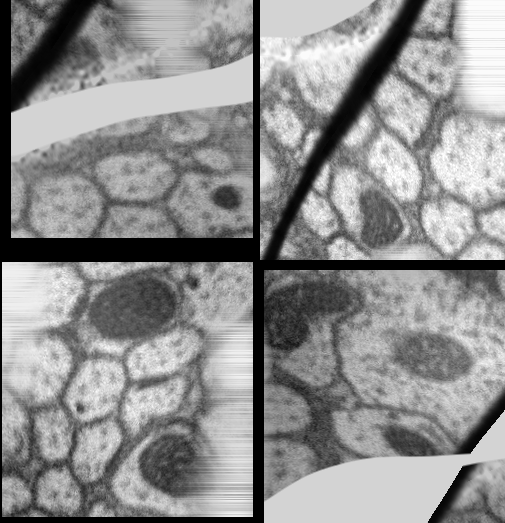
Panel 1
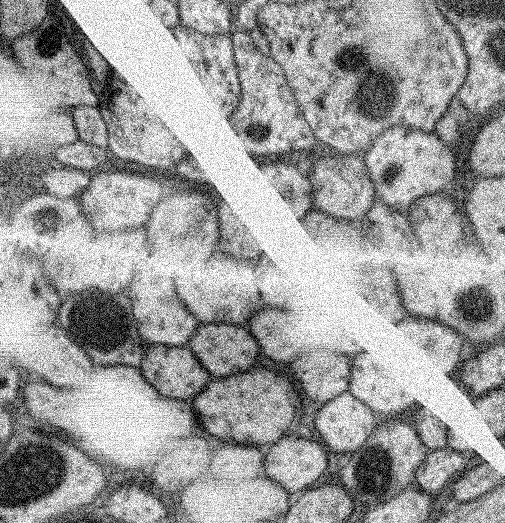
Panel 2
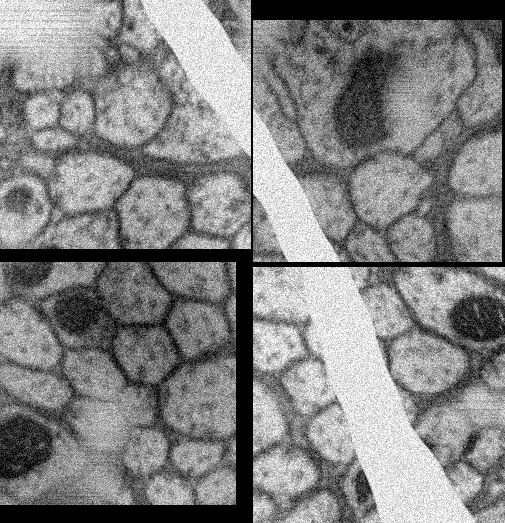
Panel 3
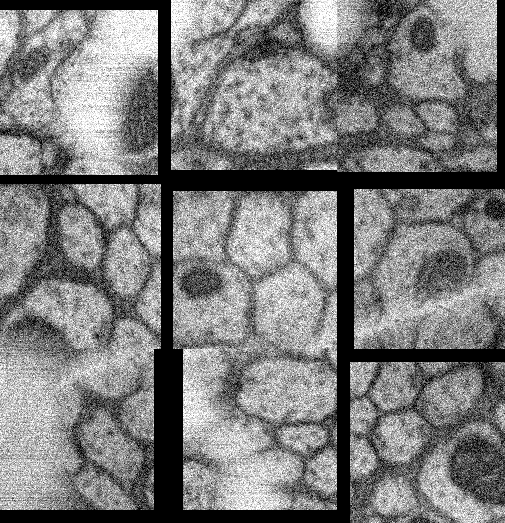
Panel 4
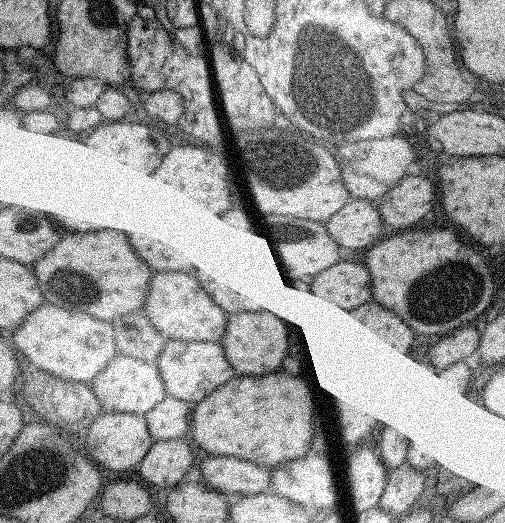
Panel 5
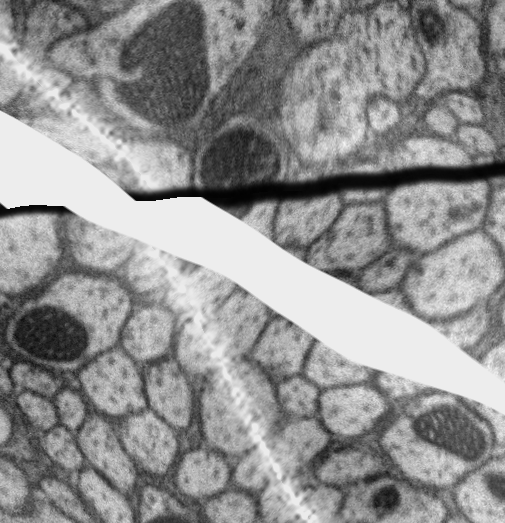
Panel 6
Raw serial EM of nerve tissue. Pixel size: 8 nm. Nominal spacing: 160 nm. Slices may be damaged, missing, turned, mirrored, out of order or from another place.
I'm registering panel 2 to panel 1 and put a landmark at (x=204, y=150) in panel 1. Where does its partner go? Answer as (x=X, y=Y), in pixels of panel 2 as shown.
(x=70, y=178)

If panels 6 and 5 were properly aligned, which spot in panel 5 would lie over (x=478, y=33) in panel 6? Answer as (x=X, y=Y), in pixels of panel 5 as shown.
(x=50, y=17)

